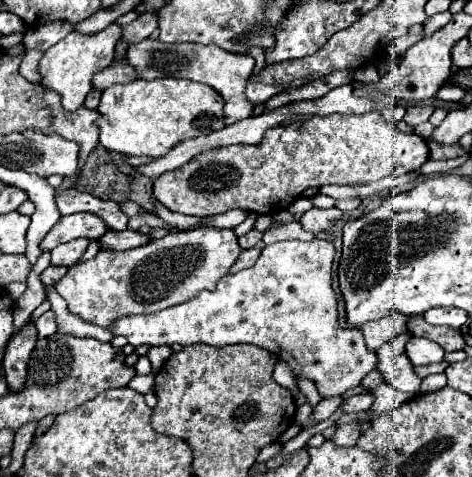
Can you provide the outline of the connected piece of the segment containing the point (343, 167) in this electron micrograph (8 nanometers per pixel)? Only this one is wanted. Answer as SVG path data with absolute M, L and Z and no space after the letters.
M380 113L328 115L272 127L258 145L228 145L200 153L186 165L154 181L154 197L170 211L194 217L226 213L228 209L276 215L308 187L366 185L388 175L406 175L428 159L426 141L400 133Z

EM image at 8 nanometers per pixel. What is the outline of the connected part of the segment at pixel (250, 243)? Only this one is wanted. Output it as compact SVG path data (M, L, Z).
M252 229L246 235L238 237L238 245L240 245L240 249L252 249L260 239L262 239L262 233L256 231L256 229Z

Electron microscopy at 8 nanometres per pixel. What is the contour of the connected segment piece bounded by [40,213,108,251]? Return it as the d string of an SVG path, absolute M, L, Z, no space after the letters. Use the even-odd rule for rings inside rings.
M92 213L66 215L66 217L60 217L60 221L46 233L46 237L40 241L40 249L52 251L54 247L78 237L86 237L90 241L100 239L106 231L108 227L104 225L104 221L100 221L100 217Z

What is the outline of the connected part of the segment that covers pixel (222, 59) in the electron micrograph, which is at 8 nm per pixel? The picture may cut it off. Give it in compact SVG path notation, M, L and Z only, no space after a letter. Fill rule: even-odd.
M140 41L140 45L132 45L128 49L128 61L140 69L142 79L156 77L174 77L174 79L190 79L216 89L224 99L224 123L232 125L240 119L246 119L254 111L254 103L250 103L244 95L248 77L254 69L254 59L250 55L236 55L224 51L216 45L202 43L162 43L162 41Z

